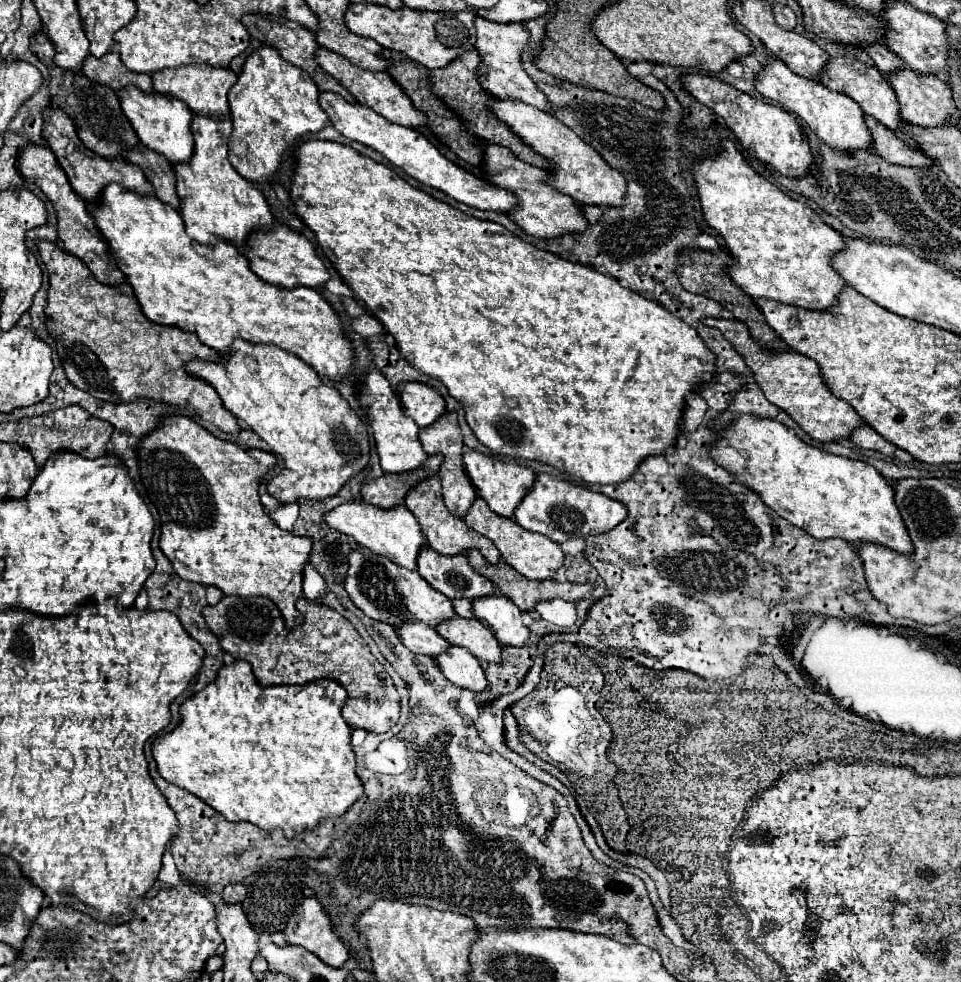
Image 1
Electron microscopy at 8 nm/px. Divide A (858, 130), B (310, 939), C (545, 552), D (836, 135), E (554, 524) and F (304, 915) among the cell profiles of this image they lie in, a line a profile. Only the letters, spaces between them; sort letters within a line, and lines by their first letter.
A D
B F
C
E

